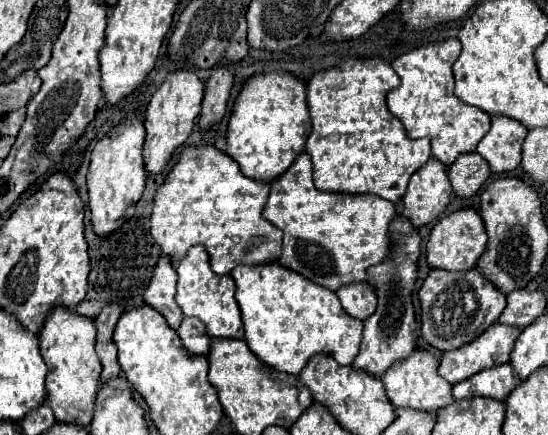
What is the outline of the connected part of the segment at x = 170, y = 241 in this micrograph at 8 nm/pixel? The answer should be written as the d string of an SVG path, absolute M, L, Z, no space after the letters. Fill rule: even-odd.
M214 146L184 148L180 162L156 192L150 234L174 266L196 244L206 248L216 274L230 274L238 264L260 266L276 262L282 256L282 232L262 216L268 188L264 182L246 178L238 164ZM254 238L260 238L260 242L252 244Z

